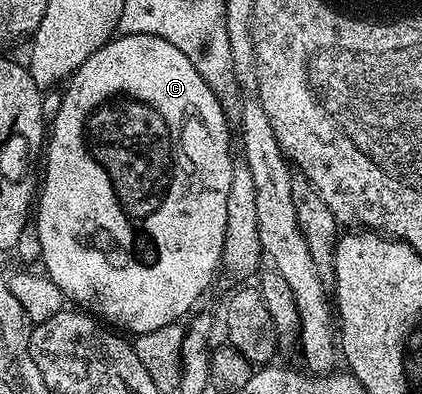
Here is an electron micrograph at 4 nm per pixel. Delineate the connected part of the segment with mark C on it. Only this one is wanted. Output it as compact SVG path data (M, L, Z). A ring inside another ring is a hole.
M122 35L121 37L111 38L96 53L92 53L92 57L88 57L88 61L84 61L84 65L80 65L80 69L74 72L69 83L70 88L67 89L66 96L63 97L62 104L58 107L58 116L54 119L54 136L51 139L49 136L48 139L50 152L46 155L46 180L42 183L42 200L39 203L37 200L36 203L36 211L38 207L38 243L42 246L42 263L46 266L44 271L48 278L62 291L67 300L75 299L78 302L75 304L85 305L95 316L101 317L103 320L106 318L107 324L115 323L115 325L110 324L115 328L123 327L123 329L118 328L123 332L134 331L135 336L143 335L152 329L160 329L160 325L168 325L181 320L183 318L181 315L187 314L186 316L189 316L191 314L189 311L193 309L194 302L201 297L202 290L213 281L218 267L220 269L225 241L225 218L228 216L226 200L228 200L228 187L232 182L232 171L236 164L234 159L230 160L230 131L232 131L232 127L226 121L226 114L216 97L216 93L212 93L212 89L208 89L204 77L200 77L200 73L196 73L196 65L192 65L192 61L188 61L188 57L184 57L184 53L180 53L180 49L176 49L176 45L172 45L155 35Z

